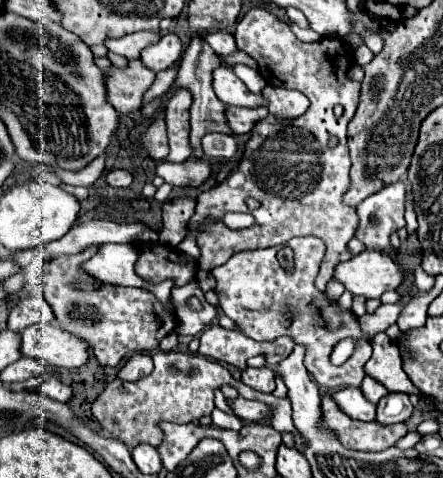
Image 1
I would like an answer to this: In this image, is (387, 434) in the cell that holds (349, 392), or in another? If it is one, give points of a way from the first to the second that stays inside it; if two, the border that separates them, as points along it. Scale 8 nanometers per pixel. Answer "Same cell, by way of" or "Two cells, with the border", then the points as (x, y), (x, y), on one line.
Two cells, with the border (332, 392), (335, 402), (347, 416), (363, 422), (376, 421)

